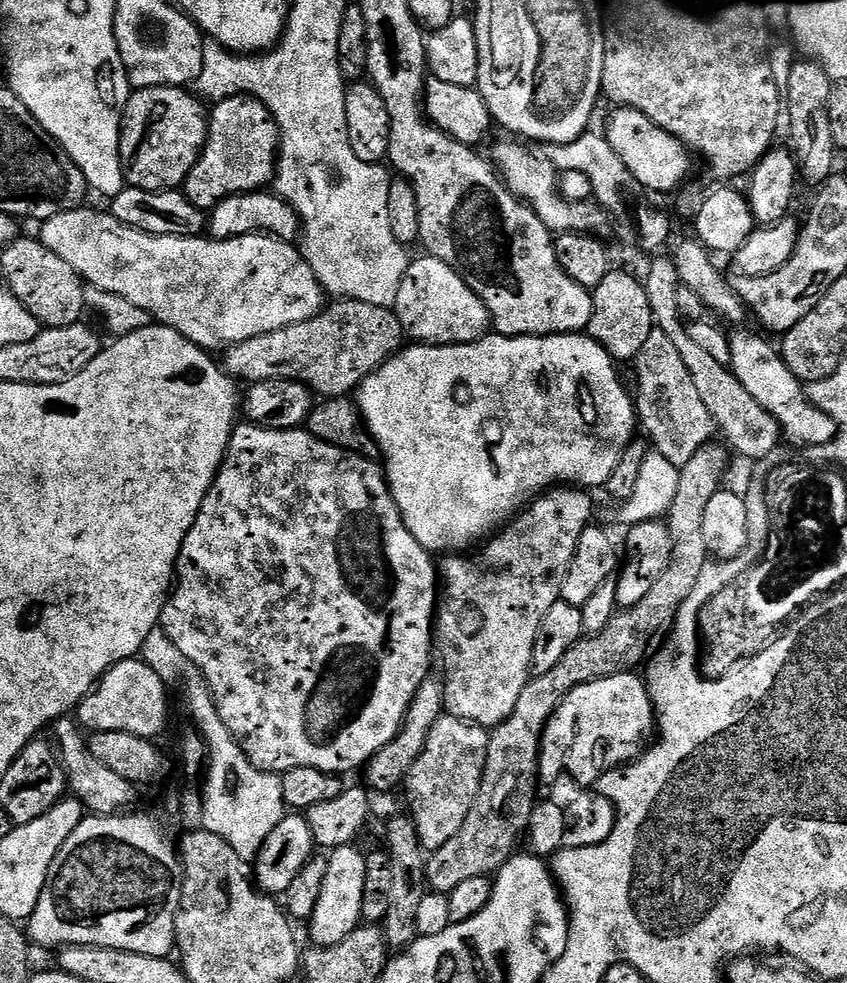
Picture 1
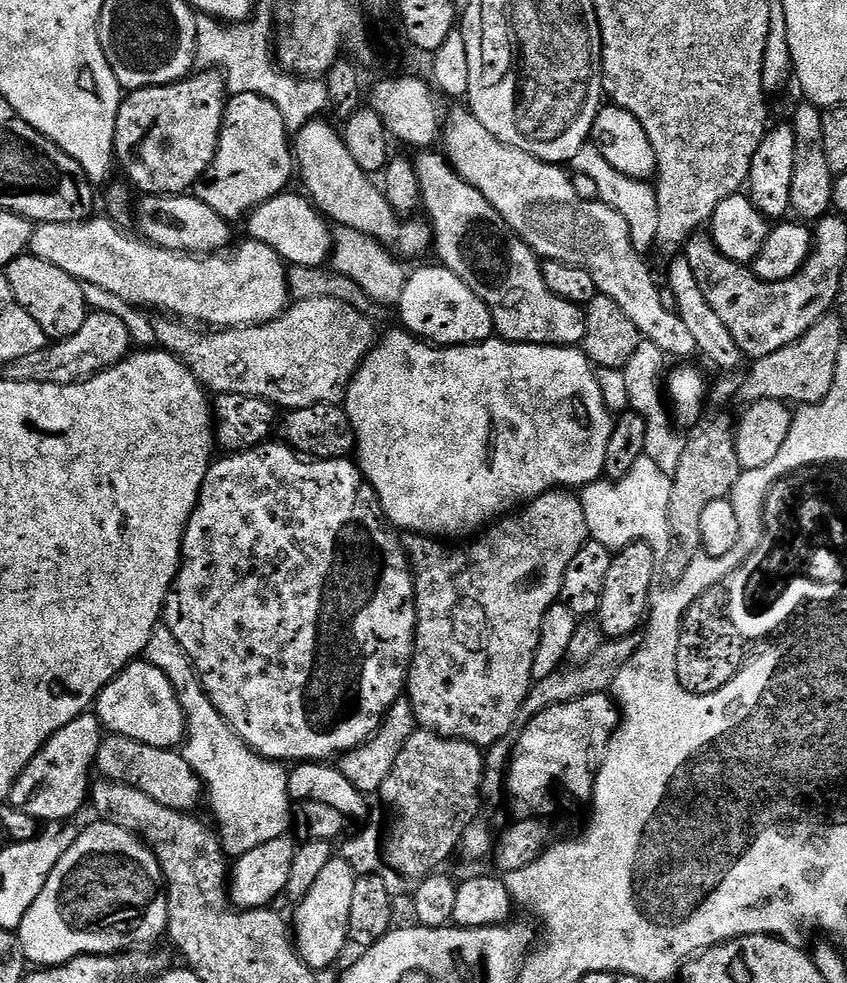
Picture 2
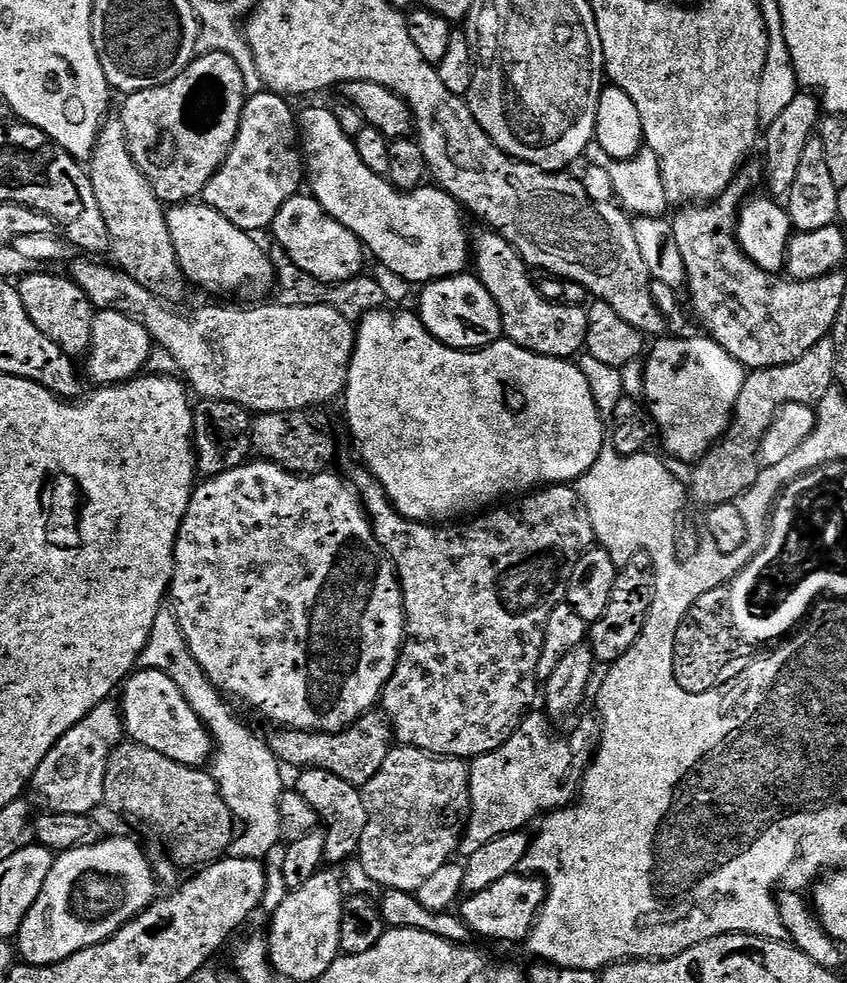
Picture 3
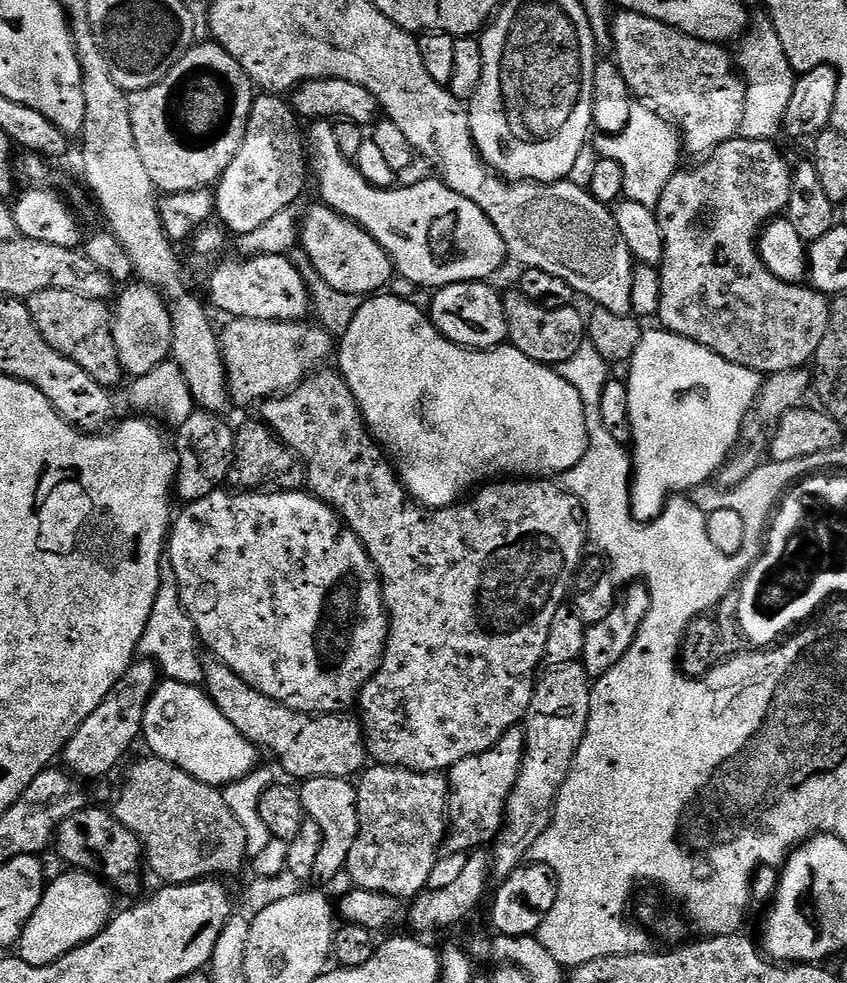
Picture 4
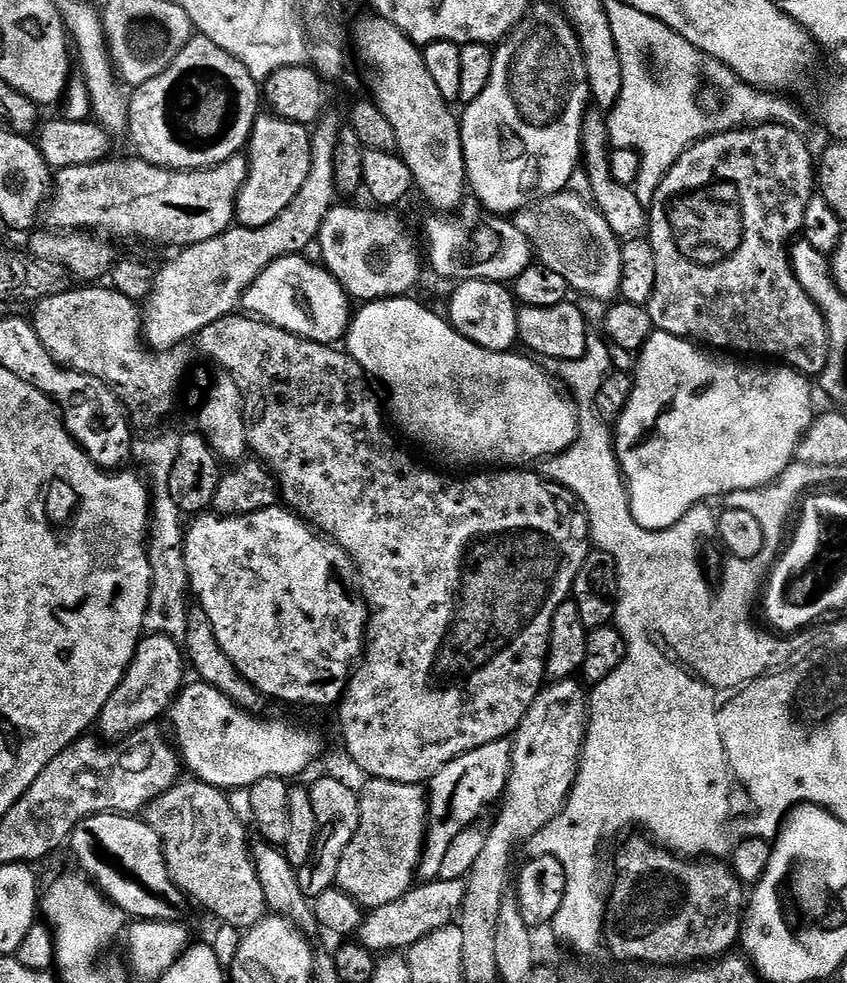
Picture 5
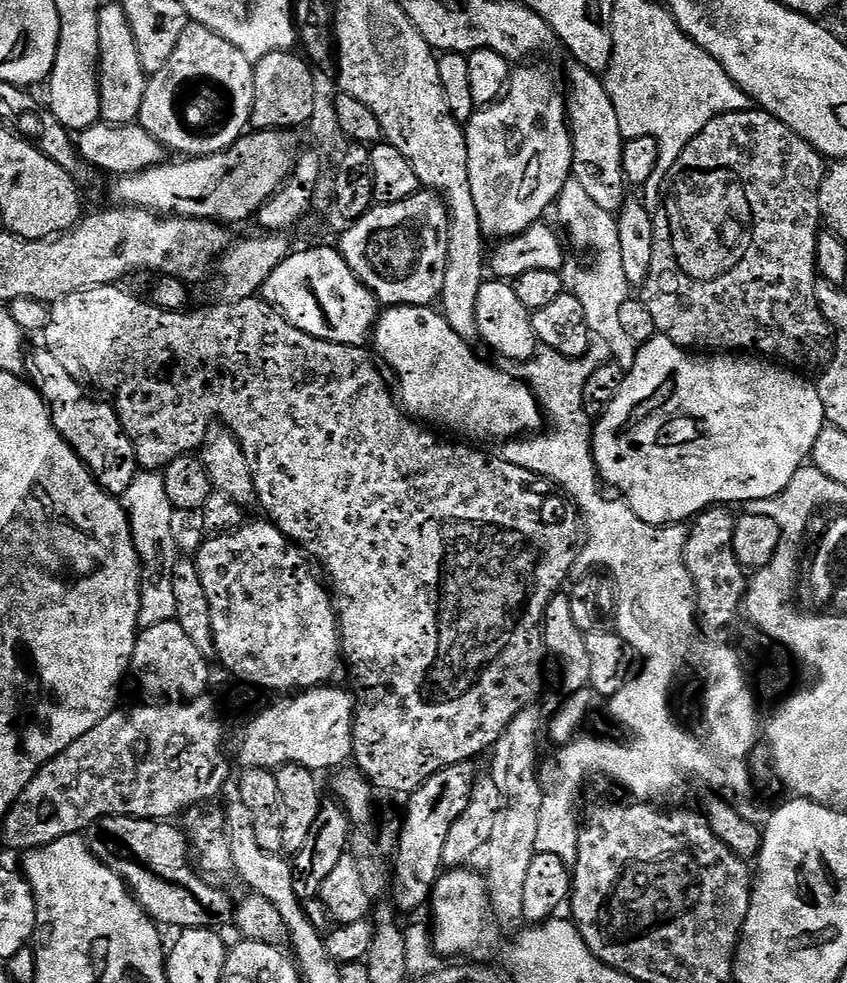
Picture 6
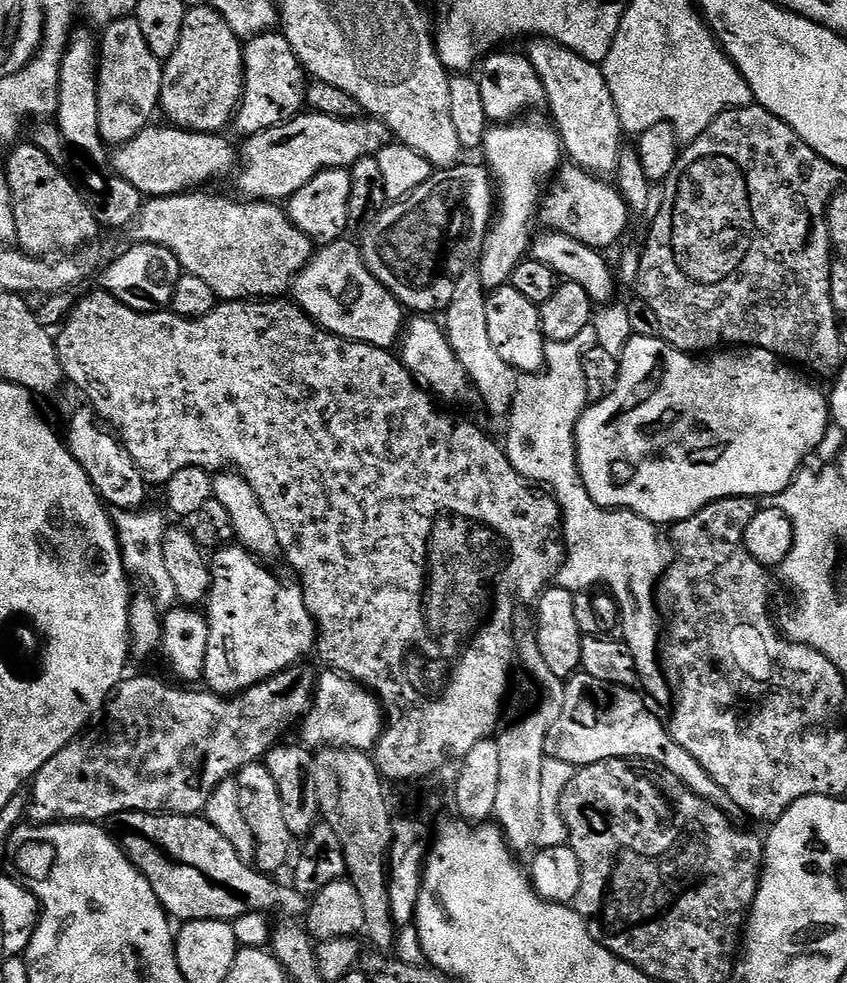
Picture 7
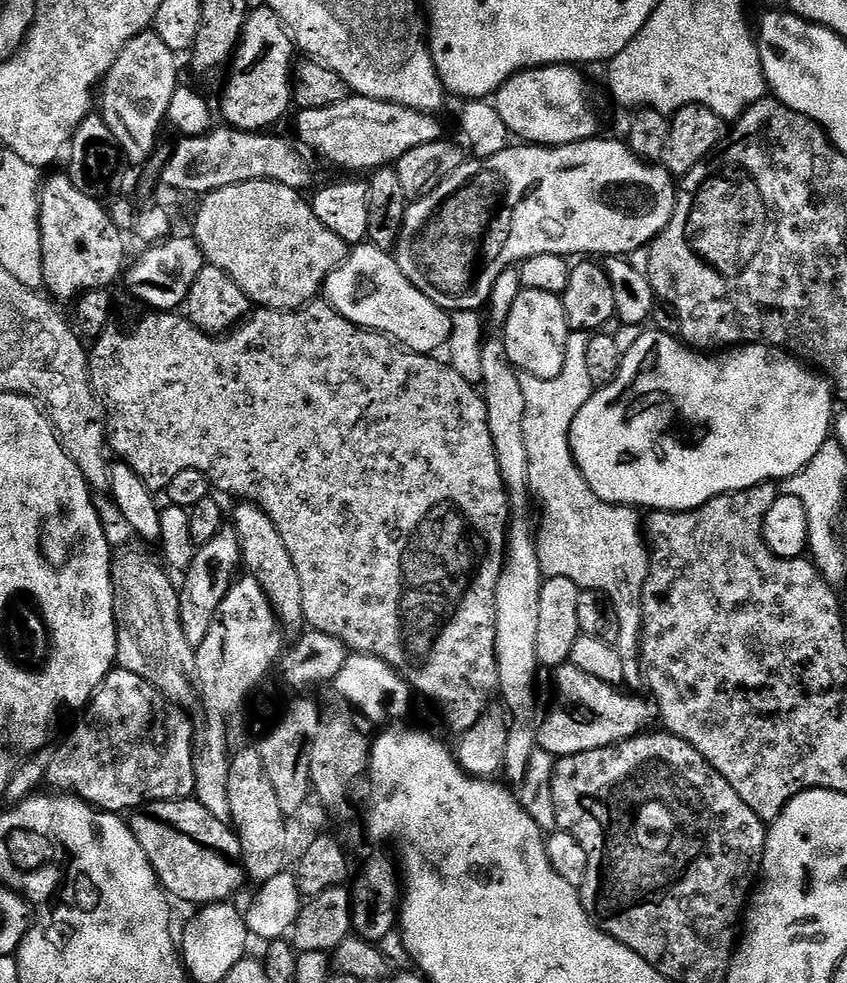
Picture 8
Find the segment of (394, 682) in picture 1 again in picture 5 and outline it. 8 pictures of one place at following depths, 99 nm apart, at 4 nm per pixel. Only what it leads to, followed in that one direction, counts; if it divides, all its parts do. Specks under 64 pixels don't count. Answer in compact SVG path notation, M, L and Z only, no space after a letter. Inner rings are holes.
M287 506L263 508L245 516L218 516L209 510L197 515L193 520L196 521L193 524L191 521L184 533L184 562L188 587L195 603L206 614L206 618L210 618L214 638L218 638L218 646L226 650L226 658L230 658L230 662L238 666L240 673L259 690L261 697L273 696L274 699L285 700L288 704L313 704L316 708L324 708L327 704L339 705L354 671L354 665L361 659L362 649L366 644L368 622L366 596L358 579L356 563L348 557L346 550L342 550L342 546L338 546L335 540L321 534Z

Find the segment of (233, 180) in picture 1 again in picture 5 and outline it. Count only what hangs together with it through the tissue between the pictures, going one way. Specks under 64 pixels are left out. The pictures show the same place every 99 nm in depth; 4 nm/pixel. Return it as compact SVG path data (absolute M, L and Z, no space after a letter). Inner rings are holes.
M275 114L257 116L252 127L252 137L246 145L248 176L236 196L236 220L239 227L257 228L274 222L306 183L312 161L312 137L309 129Z

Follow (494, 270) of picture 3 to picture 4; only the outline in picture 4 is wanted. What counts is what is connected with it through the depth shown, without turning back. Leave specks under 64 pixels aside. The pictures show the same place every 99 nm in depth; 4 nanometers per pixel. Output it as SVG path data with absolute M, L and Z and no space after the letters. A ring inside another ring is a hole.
M512 290L504 296L504 309L508 319L508 340L511 347L522 350L526 358L530 358L539 364L559 366L574 354L586 342L586 320L579 316L575 307L543 308L541 304L535 304L530 298L526 298L519 290Z

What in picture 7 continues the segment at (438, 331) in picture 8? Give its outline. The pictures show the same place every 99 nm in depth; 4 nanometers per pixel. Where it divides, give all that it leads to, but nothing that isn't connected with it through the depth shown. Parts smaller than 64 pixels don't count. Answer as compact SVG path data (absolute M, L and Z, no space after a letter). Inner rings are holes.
M347 239L338 240L334 244L323 245L313 255L309 264L296 275L294 281L295 303L303 310L309 319L316 321L321 328L341 336L347 340L361 340L364 344L373 344L379 348L391 349L392 343L399 341L402 329L406 324L406 312L399 299L383 283L381 277L368 269L364 262L361 249L348 244Z

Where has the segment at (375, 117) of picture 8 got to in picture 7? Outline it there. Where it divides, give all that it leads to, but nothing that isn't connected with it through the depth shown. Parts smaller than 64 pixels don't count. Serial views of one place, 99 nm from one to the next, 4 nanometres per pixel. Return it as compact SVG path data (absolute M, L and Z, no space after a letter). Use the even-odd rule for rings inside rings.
M311 110L270 130L247 137L238 152L236 188L248 200L287 202L306 182L327 168L351 169L359 159L375 157L390 142L388 127L381 120L330 118Z

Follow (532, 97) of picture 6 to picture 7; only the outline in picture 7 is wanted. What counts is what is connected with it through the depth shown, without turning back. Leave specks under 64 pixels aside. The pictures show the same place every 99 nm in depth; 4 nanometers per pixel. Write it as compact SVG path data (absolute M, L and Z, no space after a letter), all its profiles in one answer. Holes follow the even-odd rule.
M528 119L497 123L484 135L482 160L494 181L494 196L498 201L498 211L476 268L479 283L488 290L505 287L511 281L514 266L529 255L528 231L532 228L532 220L534 224L537 219L546 185L562 164L560 133L551 123L539 124Z

